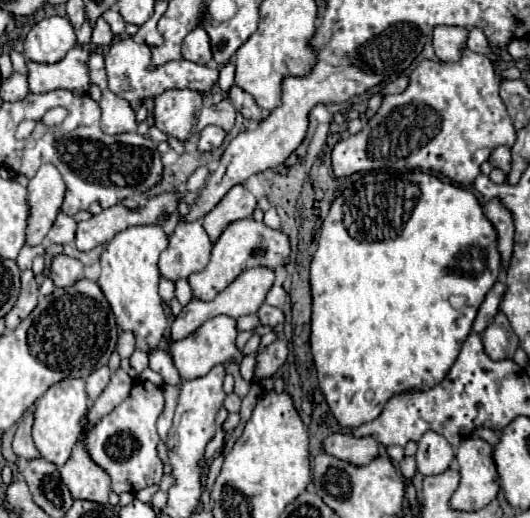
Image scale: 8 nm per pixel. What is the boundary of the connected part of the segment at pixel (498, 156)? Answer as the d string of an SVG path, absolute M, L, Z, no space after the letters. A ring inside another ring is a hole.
M496 147L494 153L490 155L490 165L492 167L498 167L502 169L504 173L510 171L510 163L512 163L512 157L510 157L510 147Z

